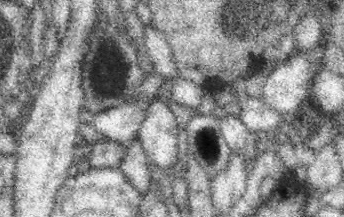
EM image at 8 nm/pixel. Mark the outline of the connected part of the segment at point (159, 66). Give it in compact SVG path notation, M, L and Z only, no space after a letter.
M151 21L143 25L142 41L144 41L145 51L153 65L154 73L159 73L162 77L172 77L172 79L177 77L177 69L166 36Z

